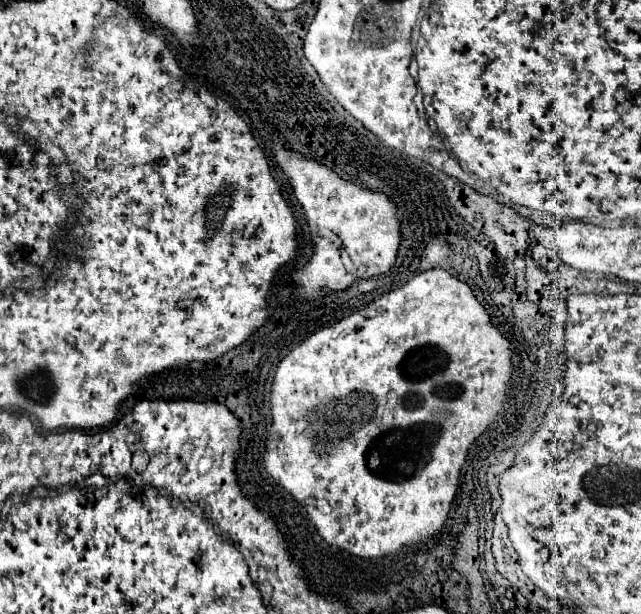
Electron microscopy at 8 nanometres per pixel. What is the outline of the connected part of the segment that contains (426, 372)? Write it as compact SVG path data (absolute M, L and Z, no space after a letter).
M442 268L426 270L406 282L402 288L374 300L370 306L354 312L352 316L336 322L334 326L314 332L298 348L294 348L278 366L272 386L272 434L264 464L268 474L278 480L296 502L306 506L308 518L316 524L318 534L332 546L340 546L354 556L376 558L400 550L406 544L424 542L444 526L448 510L458 490L458 474L466 460L472 442L494 424L496 414L504 408L508 382L512 376L510 342L492 326L490 314L476 300L468 284L450 276Z

